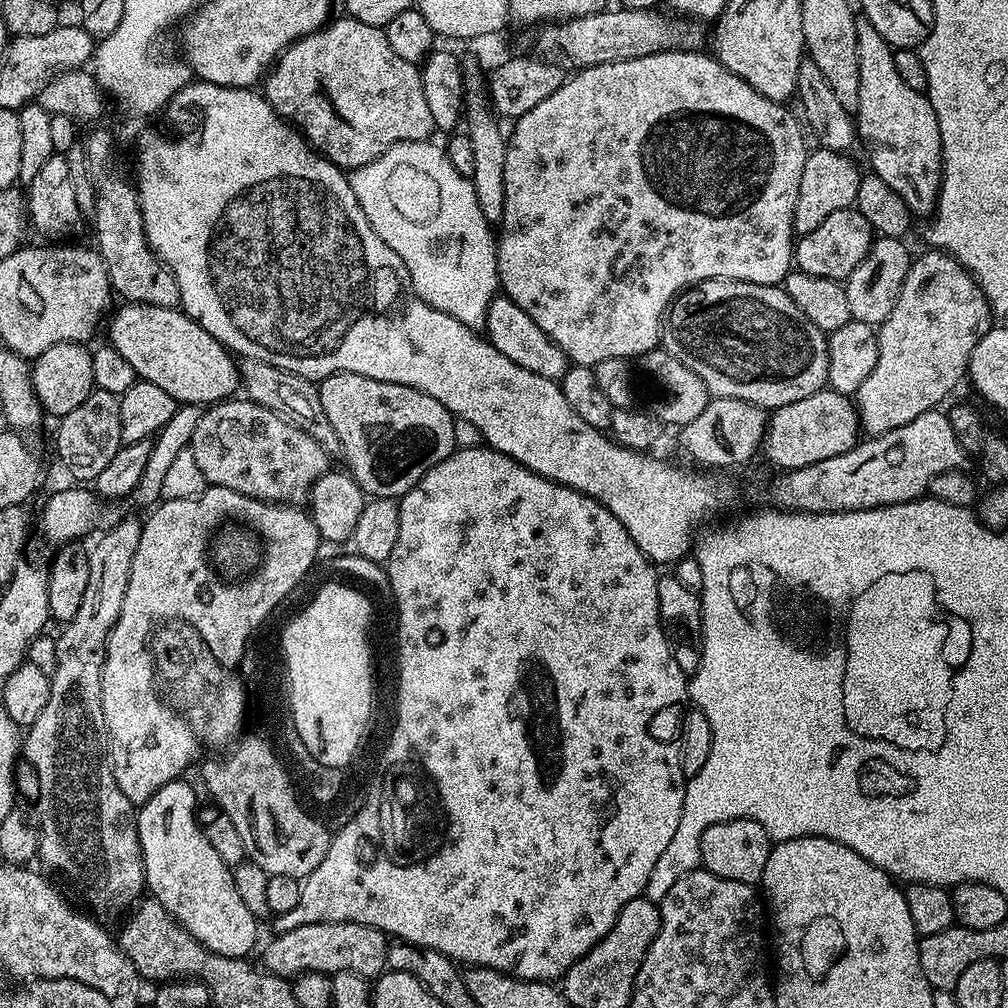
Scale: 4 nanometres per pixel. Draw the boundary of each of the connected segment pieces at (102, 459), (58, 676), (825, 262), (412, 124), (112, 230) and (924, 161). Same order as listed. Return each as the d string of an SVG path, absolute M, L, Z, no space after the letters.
M96 388L82 402L82 406L70 410L70 414L59 417L56 428L56 456L60 464L73 476L76 482L95 481L96 475L118 454L121 446L120 397L106 390Z
M125 515L114 525L113 528L107 529L99 533L96 545L91 545L88 557L90 558L90 579L86 586L86 595L82 597L82 606L78 606L78 614L74 614L72 620L67 621L63 625L64 628L58 632L56 636L56 649L58 650L58 662L54 666L54 670L50 674L52 685L50 686L50 698L46 698L46 707L43 708L42 714L38 714L38 718L33 724L27 725L26 735L22 740L22 756L32 763L32 768L36 771L36 784L40 787L40 820L38 816L38 831L40 834L40 846L38 849L39 859L44 859L48 864L56 864L56 868L60 872L69 872L72 876L84 876L89 882L88 888L96 895L96 904L100 908L125 908L131 909L133 905L141 899L142 893L145 891L144 883L144 859L140 850L140 839L138 838L138 830L136 829L136 812L126 798L126 794L122 794L122 790L118 790L118 782L114 782L114 774L110 757L108 755L108 727L106 726L106 718L102 718L102 686L100 685L100 675L102 674L102 666L104 665L104 651L106 650L106 642L108 641L108 632L114 626L114 622L118 622L118 614L122 610L122 602L126 598L126 586L130 578L130 566L134 566L134 554L138 542L142 538L143 523L134 517Z
M855 206L834 210L834 214L822 218L822 222L818 222L818 227L810 230L810 234L795 241L795 267L806 274L814 274L814 278L830 278L843 282L854 270L854 266L858 266L858 262L866 258L873 239L874 233L870 222L862 218L862 214Z
M351 18L343 19L344 20L333 19L317 32L303 36L301 40L295 40L289 48L284 49L262 81L262 95L268 99L270 106L279 116L284 117L289 124L299 129L304 139L307 140L320 155L327 158L331 164L339 166L341 170L351 170L353 168L366 166L374 158L381 156L387 148L395 144L410 142L411 140L429 139L434 132L434 118L430 118L430 109L426 103L425 96L422 94L420 68L417 67L417 65L406 62L406 58L398 58L398 54L394 54L394 50L390 47L390 42L386 38L384 29L366 26L366 22L358 22Z
M104 172L95 177L96 185L96 241L95 247L104 259L112 291L129 304L149 304L163 308L180 308L180 291L174 274L156 257L148 245L142 222L140 198L131 179L116 172Z
M863 18L857 19L858 38L858 106L854 113L857 137L868 147L872 159L871 171L917 217L935 213L936 199L940 196L942 178L942 138L938 118L930 106L927 95L910 90L898 74L896 52Z

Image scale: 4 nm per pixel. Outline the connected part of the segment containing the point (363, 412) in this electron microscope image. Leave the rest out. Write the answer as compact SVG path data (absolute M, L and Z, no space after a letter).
M349 372L330 374L326 379L319 381L318 387L322 410L326 418L330 418L334 434L338 434L340 452L348 463L346 471L356 479L358 486L369 497L405 496L431 468L438 466L438 462L457 451L458 443L454 438L457 421L452 413L446 410L446 406L438 402L438 398L430 398L430 394L422 394L422 390Z

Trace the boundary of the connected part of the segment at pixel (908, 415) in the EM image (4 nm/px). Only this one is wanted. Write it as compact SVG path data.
M927 251L913 259L902 294L898 294L898 302L894 302L894 310L890 310L890 318L879 325L876 334L878 362L874 362L874 370L870 370L866 382L862 382L854 397L861 429L869 437L898 430L898 426L914 422L918 414L939 409L940 403L959 386L960 379L963 381L967 377L974 346L978 346L978 342L982 342L984 335L994 326L992 307L974 277L947 252Z

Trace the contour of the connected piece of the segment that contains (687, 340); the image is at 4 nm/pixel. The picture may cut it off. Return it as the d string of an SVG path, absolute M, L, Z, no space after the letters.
M703 280L701 284L694 284L690 288L684 289L672 301L672 306L664 317L662 347L670 354L674 354L674 358L678 358L678 362L682 362L682 366L694 370L694 374L698 374L698 378L702 378L702 382L708 387L708 391L713 397L738 398L756 404L765 410L775 410L790 402L798 402L798 398L810 398L810 394L821 391L828 383L826 334L822 330L818 330L818 326L814 326L814 322L810 322L806 318L806 314L802 314L802 310L798 310L798 306L794 306L794 302L780 286L758 286L741 280Z

